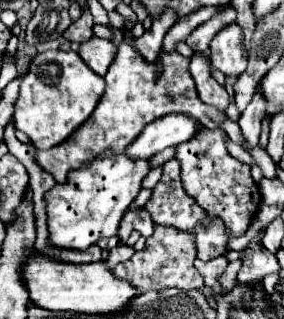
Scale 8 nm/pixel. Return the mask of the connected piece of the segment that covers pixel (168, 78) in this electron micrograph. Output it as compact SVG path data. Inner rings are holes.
M126 34L118 46L116 60L112 62L112 66L106 74L106 90L104 90L96 110L92 112L92 118L88 118L88 122L84 122L84 126L80 126L80 130L76 130L76 134L72 134L72 138L68 138L68 142L62 142L60 146L54 146L52 150L36 152L34 160L42 166L42 170L52 174L58 184L64 184L68 180L70 170L76 170L76 168L92 162L92 158L96 158L96 154L102 154L104 150L124 152L126 146L138 138L138 134L144 130L146 124L150 124L152 120L160 118L164 114L170 114L170 112L194 114L194 118L200 120L200 124L204 128L220 128L236 144L240 144L240 128L236 126L236 122L232 122L224 112L200 102L192 76L188 72L190 58L184 58L178 52L162 54L160 60L162 60L164 72L160 78L156 78L156 74L154 74L156 64L148 66L148 62L144 62L140 58L140 54L136 54L136 50L132 50L130 40L132 40L132 36Z

